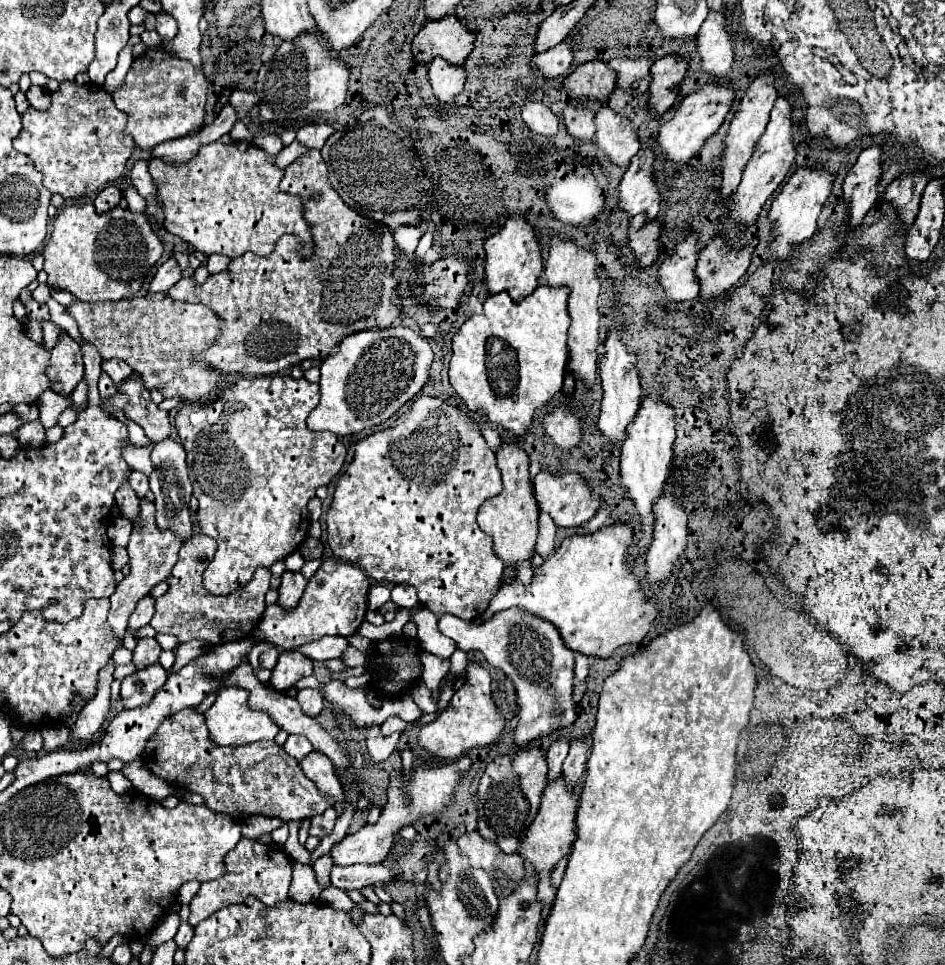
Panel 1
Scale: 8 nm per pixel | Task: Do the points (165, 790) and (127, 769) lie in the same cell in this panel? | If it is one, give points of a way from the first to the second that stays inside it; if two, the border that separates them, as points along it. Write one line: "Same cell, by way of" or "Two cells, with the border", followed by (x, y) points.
Same cell, by way of (146, 784)

